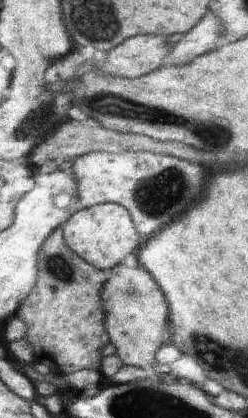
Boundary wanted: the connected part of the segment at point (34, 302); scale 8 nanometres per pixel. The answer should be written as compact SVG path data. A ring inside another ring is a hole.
M62 228L54 230L39 248L37 269L35 285L16 312L16 317L20 317L27 324L25 339L33 346L34 361L42 362L58 374L80 369L100 370L103 358L100 352L103 346L110 343L104 326L105 310L101 303L100 291L110 272L92 266L73 253L62 238Z

